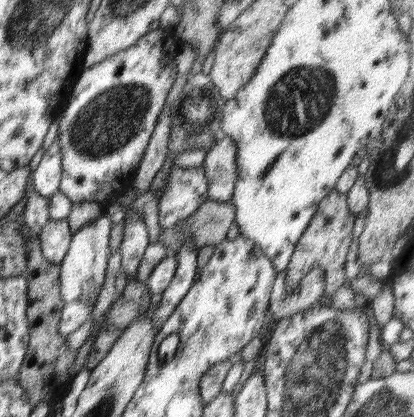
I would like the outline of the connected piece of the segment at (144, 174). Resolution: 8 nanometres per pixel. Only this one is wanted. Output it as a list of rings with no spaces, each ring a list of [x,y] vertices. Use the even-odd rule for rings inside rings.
[[[166,106],[158,118],[148,147],[142,157],[142,161],[140,161],[139,170],[135,176],[134,183],[131,185],[131,188],[134,188],[132,190],[138,194],[144,194],[149,190],[152,180],[169,154],[170,115],[172,115],[171,108]]]

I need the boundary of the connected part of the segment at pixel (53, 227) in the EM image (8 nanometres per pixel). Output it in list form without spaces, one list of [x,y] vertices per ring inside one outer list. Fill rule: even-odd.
[[[66,219],[48,221],[39,235],[43,257],[52,264],[60,264],[68,252],[72,236]]]

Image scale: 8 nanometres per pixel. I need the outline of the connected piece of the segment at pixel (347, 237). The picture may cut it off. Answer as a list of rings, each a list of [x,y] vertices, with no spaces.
[[[336,189],[329,192],[328,196],[318,203],[317,211],[314,213],[304,235],[298,240],[288,266],[285,269],[285,288],[294,288],[310,270],[316,267],[324,269],[325,272],[325,297],[334,294],[347,280],[344,262],[353,243],[353,224],[356,214],[351,214],[347,196],[340,194]]]

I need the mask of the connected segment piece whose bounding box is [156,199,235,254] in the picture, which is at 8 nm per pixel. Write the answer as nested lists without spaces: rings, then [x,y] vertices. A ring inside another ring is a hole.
[[[207,201],[193,215],[177,222],[172,228],[161,229],[157,244],[164,246],[169,254],[180,251],[182,243],[194,239],[194,245],[216,247],[227,239],[228,228],[235,220],[235,206],[231,202]]]

